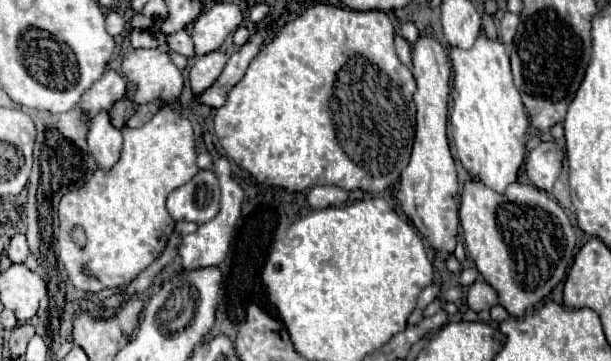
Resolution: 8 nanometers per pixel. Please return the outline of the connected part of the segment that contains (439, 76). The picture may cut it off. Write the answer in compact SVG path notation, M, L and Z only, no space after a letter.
M420 37L412 51L414 79L418 91L414 103L418 109L416 139L408 167L400 175L398 201L402 211L412 219L414 227L442 257L454 251L458 237L458 177L454 159L446 139L446 115L448 115L448 93L450 93L450 63L446 63L446 49L432 37Z

